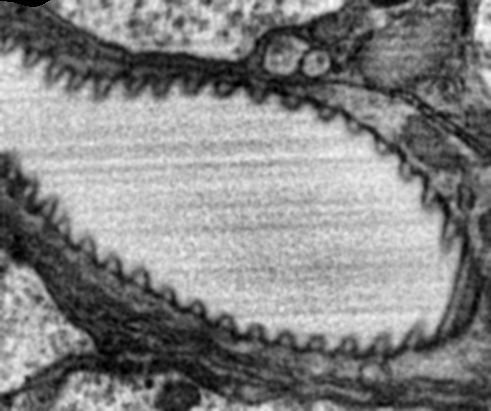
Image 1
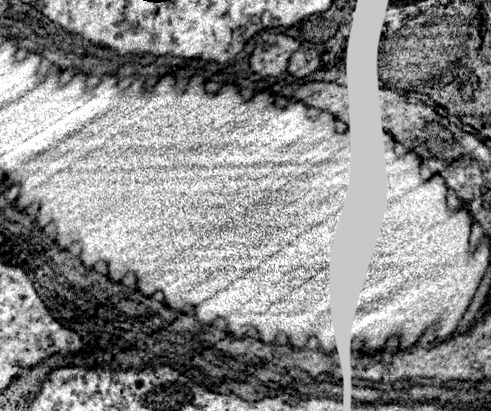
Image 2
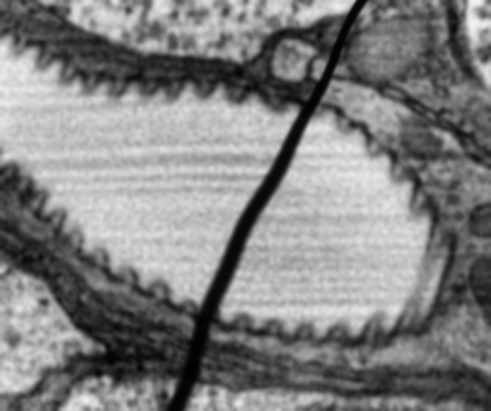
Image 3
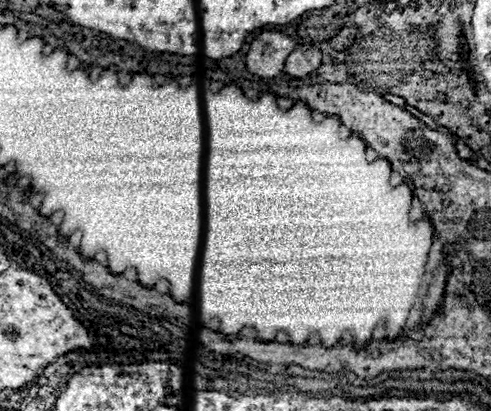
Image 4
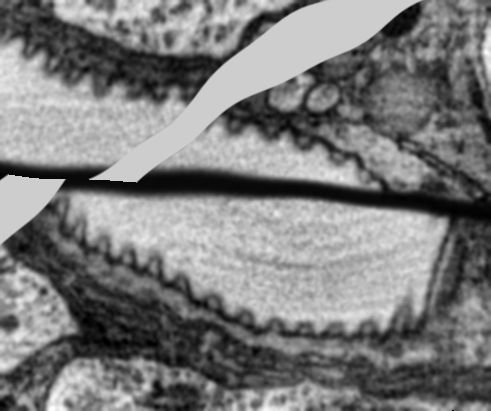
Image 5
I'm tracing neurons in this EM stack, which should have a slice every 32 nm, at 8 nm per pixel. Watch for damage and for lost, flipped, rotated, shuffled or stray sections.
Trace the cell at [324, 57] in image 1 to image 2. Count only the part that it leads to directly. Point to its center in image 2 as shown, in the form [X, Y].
[306, 61]

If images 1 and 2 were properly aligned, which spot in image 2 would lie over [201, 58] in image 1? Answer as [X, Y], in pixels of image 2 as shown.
[189, 58]

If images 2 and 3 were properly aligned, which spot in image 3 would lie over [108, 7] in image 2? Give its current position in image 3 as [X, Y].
[128, 12]

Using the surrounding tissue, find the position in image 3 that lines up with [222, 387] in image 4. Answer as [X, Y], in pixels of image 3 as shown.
[223, 378]

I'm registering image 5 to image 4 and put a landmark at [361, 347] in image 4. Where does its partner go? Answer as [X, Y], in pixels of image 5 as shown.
[380, 342]

